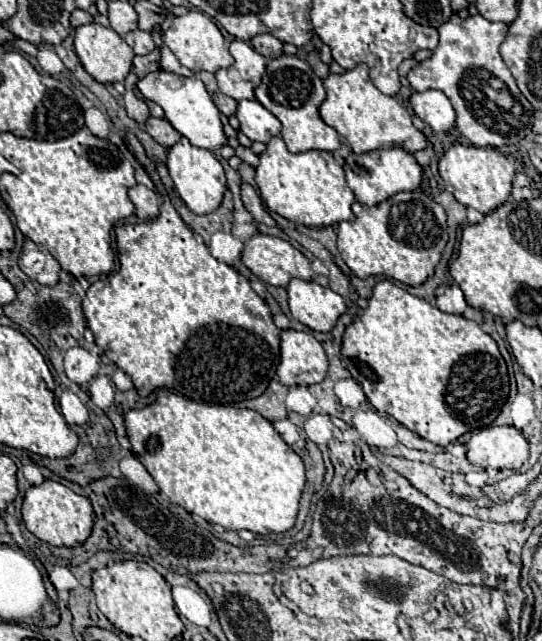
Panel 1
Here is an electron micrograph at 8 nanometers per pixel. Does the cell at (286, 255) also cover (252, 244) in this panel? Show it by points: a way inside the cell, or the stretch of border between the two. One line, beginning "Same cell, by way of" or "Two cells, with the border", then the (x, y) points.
Same cell, by way of (289, 250), (270, 243)

